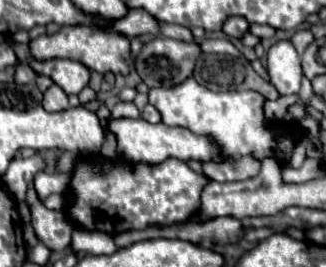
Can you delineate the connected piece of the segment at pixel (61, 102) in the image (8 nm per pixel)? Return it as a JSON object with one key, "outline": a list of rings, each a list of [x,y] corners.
{"outline":[[[51,85],[45,93],[43,93],[43,107],[47,111],[63,111],[69,109],[69,99],[67,93],[59,87],[59,85]]]}

